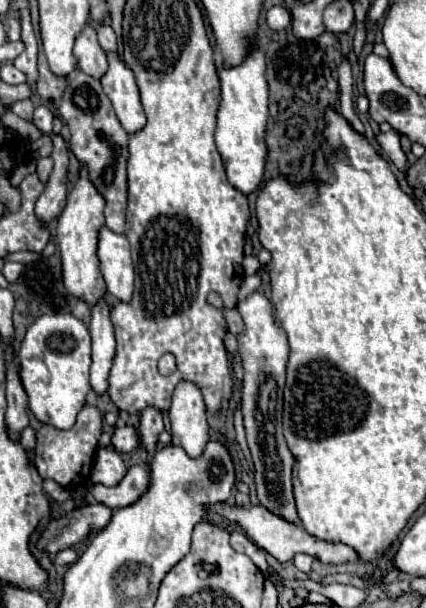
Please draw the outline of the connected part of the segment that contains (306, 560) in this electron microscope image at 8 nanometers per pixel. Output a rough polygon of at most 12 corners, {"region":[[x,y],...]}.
{"region":[[311,555],[294,556],[294,565],[315,579],[311,567],[316,560]]}

